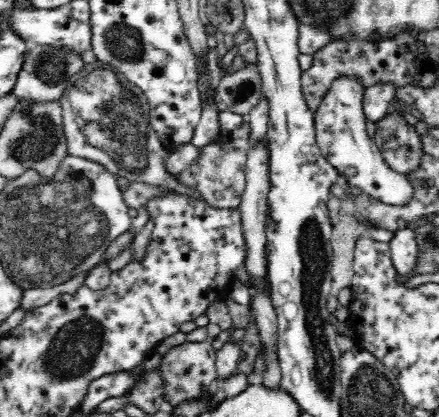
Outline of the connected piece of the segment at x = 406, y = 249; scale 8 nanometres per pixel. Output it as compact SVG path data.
M403 226L394 232L393 239L388 244L392 265L398 275L406 276L414 273L417 268L419 251L413 228Z

